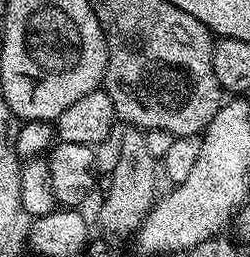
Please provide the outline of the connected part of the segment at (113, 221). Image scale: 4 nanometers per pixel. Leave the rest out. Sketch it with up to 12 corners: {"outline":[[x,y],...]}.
{"outline":[[137,126],[96,146],[101,229],[129,237],[158,200],[159,161]]}

